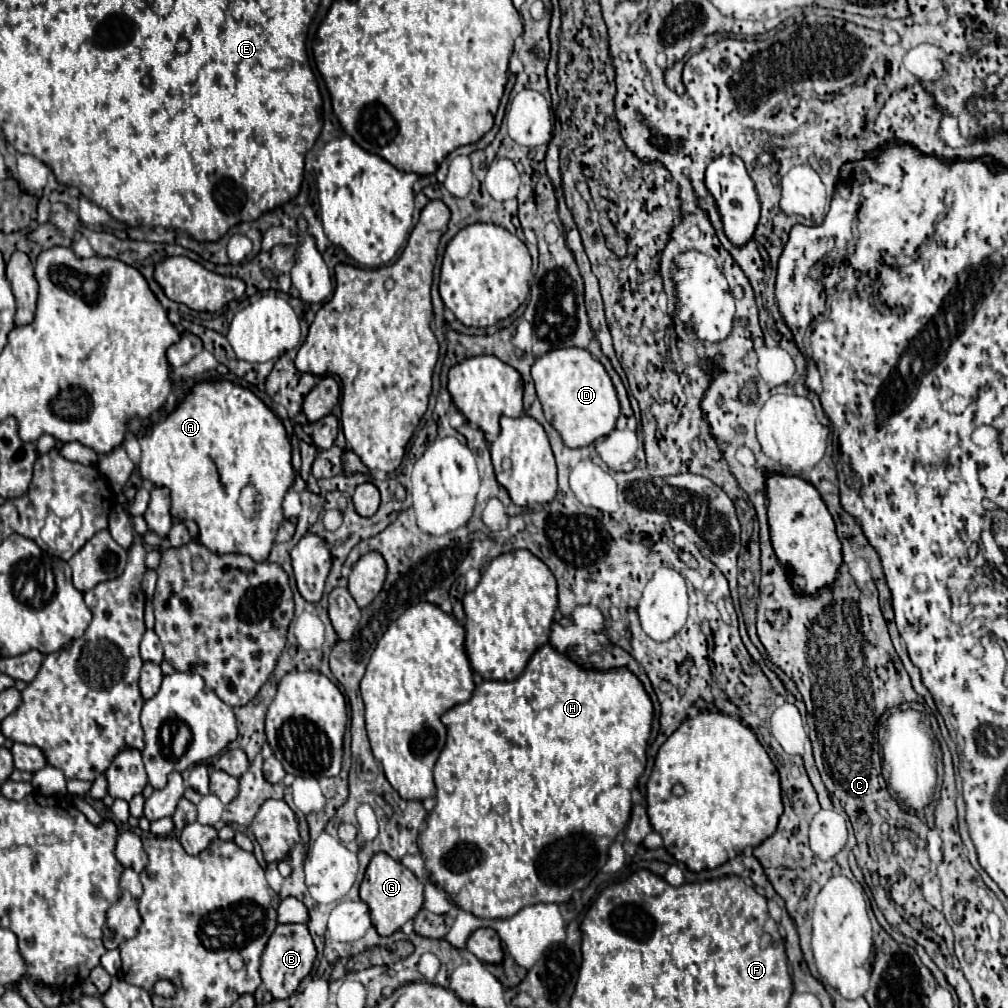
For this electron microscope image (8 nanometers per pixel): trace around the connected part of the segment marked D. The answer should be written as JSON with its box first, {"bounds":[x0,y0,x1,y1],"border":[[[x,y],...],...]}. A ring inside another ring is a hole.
{"bounds":[532,347,620,447],"border":[[[564,347],[548,351],[534,361],[532,379],[546,421],[560,433],[566,447],[586,447],[614,429],[616,419],[620,417],[616,389],[602,363],[594,359],[586,349]]]}

